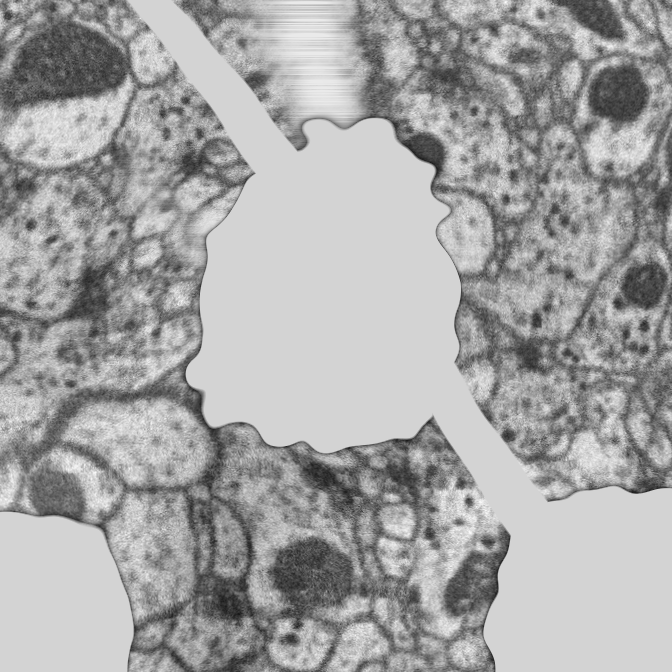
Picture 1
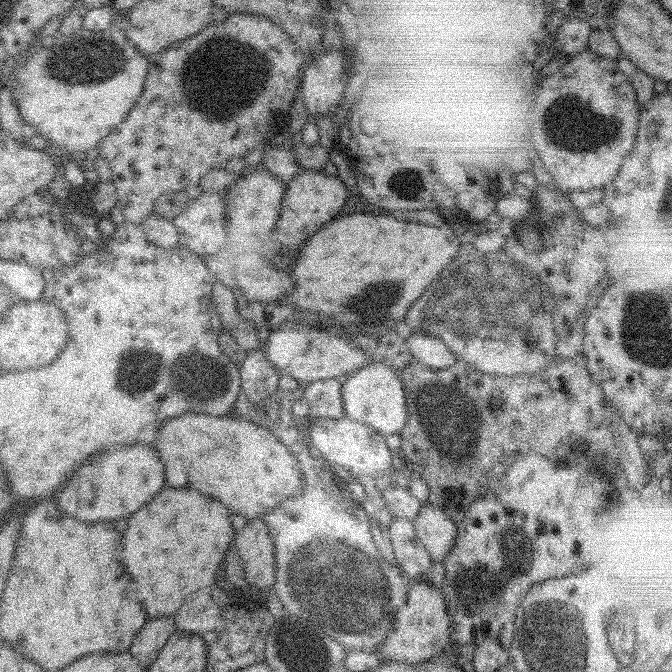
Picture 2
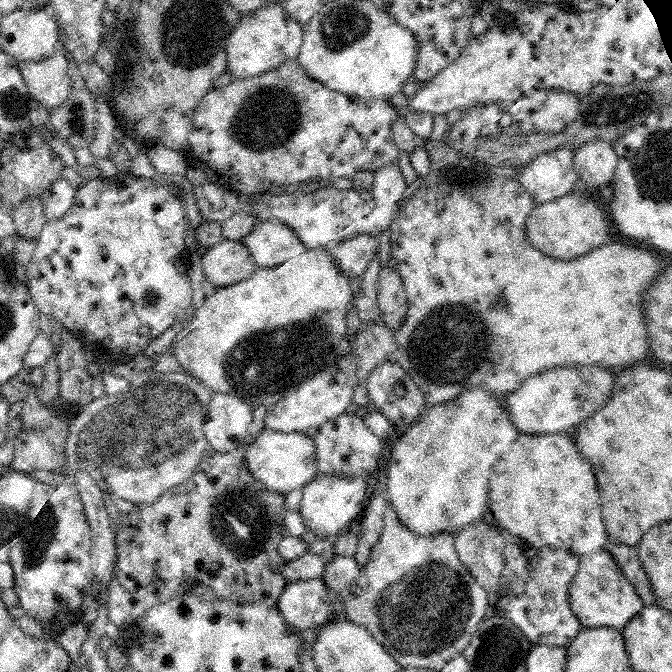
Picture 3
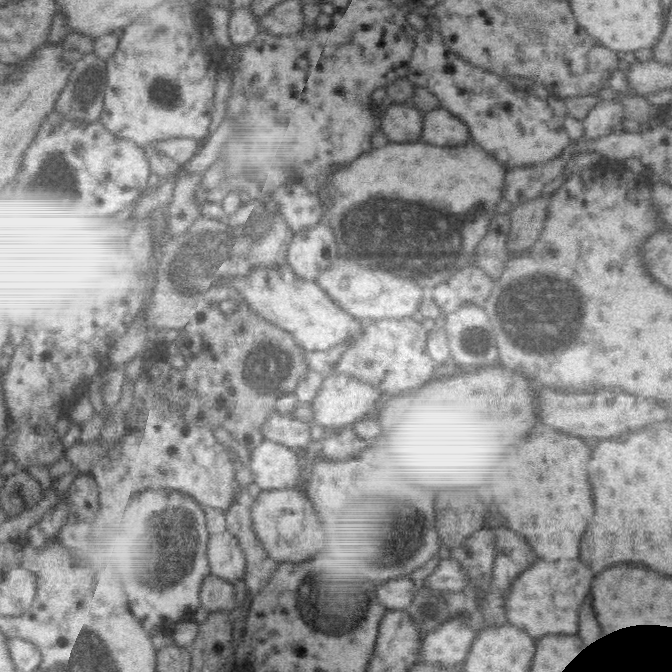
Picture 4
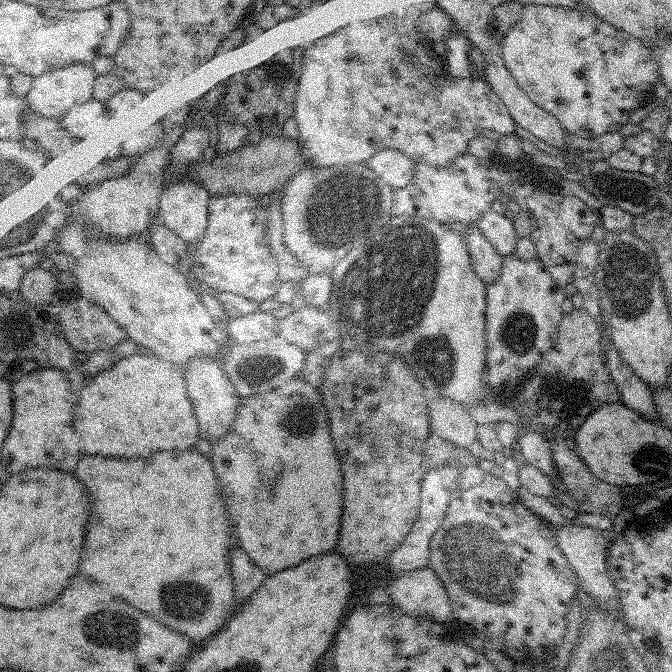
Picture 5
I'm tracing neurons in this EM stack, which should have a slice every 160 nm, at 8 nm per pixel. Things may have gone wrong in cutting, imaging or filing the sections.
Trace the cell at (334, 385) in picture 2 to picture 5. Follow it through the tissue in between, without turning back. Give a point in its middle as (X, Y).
(234, 261)

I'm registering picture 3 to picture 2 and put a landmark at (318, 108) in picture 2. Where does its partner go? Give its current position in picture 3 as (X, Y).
(192, 189)

